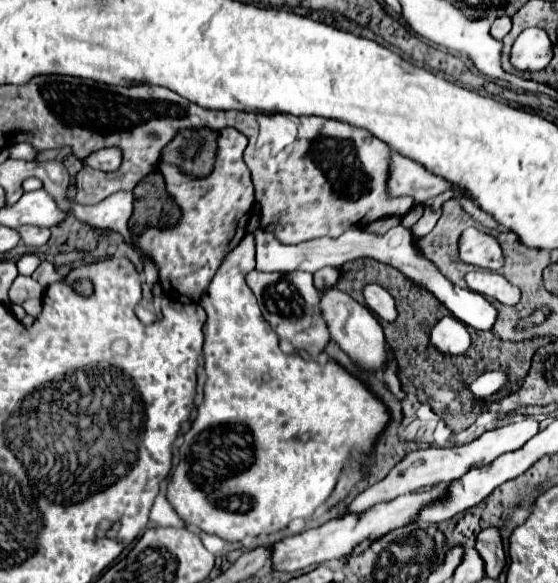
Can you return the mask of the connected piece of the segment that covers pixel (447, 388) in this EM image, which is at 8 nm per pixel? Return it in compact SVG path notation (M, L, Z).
M360 258L360 260L348 262L346 266L342 266L342 278L340 278L338 288L342 292L350 294L356 302L364 304L362 288L368 282L380 284L396 300L398 318L396 318L396 322L382 322L382 328L384 328L388 346L392 348L392 352L396 356L398 380L402 382L402 390L406 394L414 394L420 402L422 402L422 398L460 398L460 400L464 400L462 408L472 412L476 398L470 394L468 386L480 374L490 372L490 370L502 370L510 378L512 386L522 384L522 380L530 368L530 358L538 348L538 342L536 344L532 340L528 340L528 342L504 342L504 340L496 338L492 332L474 330L472 332L472 346L468 348L466 354L442 356L430 344L430 328L436 324L436 318L430 314L430 310L428 310L430 306L426 306L424 296L418 296L418 294L422 294L422 290L410 288L410 280L404 274L400 274L398 270L394 270L392 266L380 264L380 262L370 260L370 258Z

